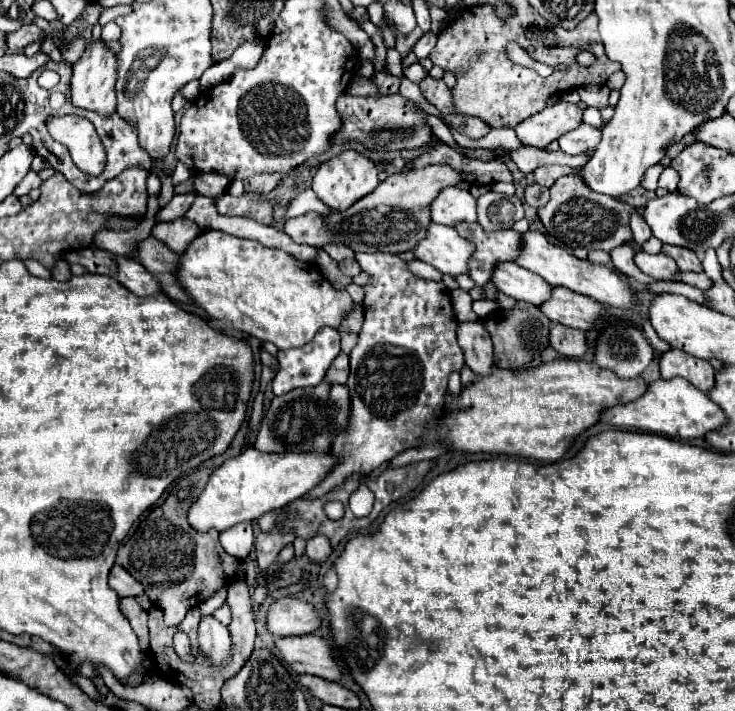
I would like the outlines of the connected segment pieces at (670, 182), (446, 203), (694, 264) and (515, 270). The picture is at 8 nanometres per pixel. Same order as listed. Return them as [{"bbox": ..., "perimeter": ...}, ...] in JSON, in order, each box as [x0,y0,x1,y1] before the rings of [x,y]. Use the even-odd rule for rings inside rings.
[{"bbox":[658,167,678,191],"perimeter":[[[666,167],[666,169],[662,171],[658,183],[660,183],[660,187],[666,189],[666,191],[676,191],[676,187],[678,187],[678,173],[676,173],[672,167]]]},{"bbox":[430,187,476,227],"perimeter":[[[448,187],[438,195],[430,211],[432,221],[440,225],[454,227],[458,223],[472,223],[476,221],[476,199],[466,189]]]},{"bbox":[664,251,702,273],"perimeter":[[[674,251],[674,253],[664,253],[664,255],[670,255],[678,263],[680,271],[694,271],[694,273],[702,271],[702,263],[694,251]]]},{"bbox":[492,263,552,305],"perimeter":[[[502,263],[494,269],[492,283],[502,293],[514,297],[516,301],[526,301],[532,305],[542,305],[550,299],[552,287],[536,273],[516,265],[516,263]]]}]

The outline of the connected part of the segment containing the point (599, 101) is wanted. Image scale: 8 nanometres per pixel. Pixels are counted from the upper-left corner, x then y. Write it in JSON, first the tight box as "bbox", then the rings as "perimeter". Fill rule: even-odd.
{"bbox":[578,85,608,109],"perimeter":[[[602,85],[602,87],[580,87],[578,89],[578,95],[582,97],[584,103],[592,103],[596,109],[604,109],[608,107],[608,85]]]}

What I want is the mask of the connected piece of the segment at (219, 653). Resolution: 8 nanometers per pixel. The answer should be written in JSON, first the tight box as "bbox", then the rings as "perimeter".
{"bbox":[198,615,232,665],"perimeter":[[[206,615],[200,619],[200,631],[198,631],[200,651],[208,659],[212,659],[214,665],[222,665],[232,655],[232,643],[228,635],[228,627],[224,627],[218,619],[212,615]]]}

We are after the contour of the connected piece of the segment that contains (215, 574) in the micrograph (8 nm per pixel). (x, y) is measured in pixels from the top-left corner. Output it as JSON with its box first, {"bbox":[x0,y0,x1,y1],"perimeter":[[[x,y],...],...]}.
{"bbox":[116,493,244,627],"perimeter":[[[170,493],[160,507],[154,507],[140,519],[136,531],[122,543],[116,557],[116,563],[144,585],[150,601],[162,607],[168,627],[178,627],[194,605],[200,605],[224,583],[234,581],[236,571],[244,565],[244,561],[226,555],[218,541],[218,531],[194,531],[186,519],[188,509],[190,503],[178,503],[176,495]]]}

